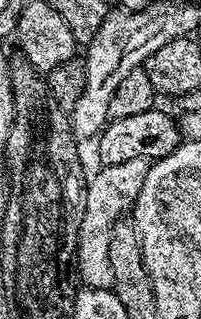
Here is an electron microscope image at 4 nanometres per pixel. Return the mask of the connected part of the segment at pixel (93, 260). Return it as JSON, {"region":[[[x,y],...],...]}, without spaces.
{"region":[[[148,158],[129,159],[125,163],[103,165],[100,173],[96,172],[91,177],[94,184],[87,188],[85,215],[81,219],[81,231],[74,259],[78,280],[80,277],[86,288],[111,289],[114,286],[115,280],[109,263],[109,243],[112,241],[117,222],[124,216],[122,213],[132,212],[150,166],[151,161]]]}

